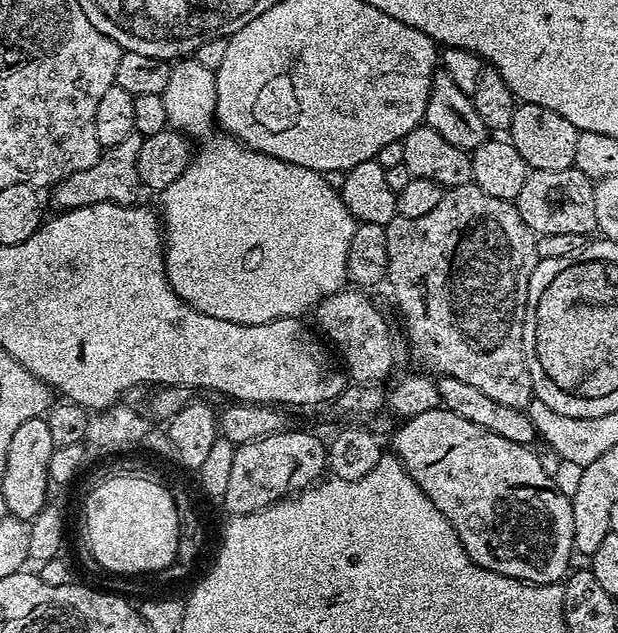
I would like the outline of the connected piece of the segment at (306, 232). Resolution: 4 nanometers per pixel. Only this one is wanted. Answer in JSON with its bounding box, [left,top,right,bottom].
[161,58,355,324]

